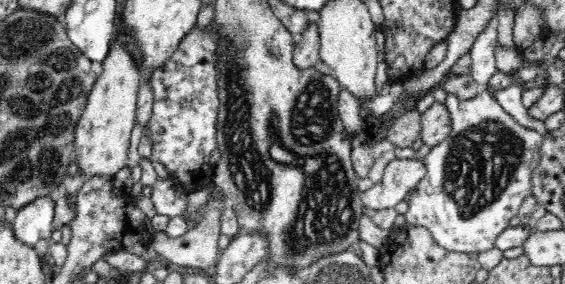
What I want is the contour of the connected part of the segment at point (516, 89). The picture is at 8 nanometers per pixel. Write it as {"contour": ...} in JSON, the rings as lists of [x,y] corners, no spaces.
{"contour":[[[513,80],[511,87],[507,87],[507,89],[496,91],[489,84],[485,89],[487,89],[488,93],[492,93],[492,97],[515,119],[515,122],[525,128],[537,131],[544,137],[547,136],[549,130],[546,127],[546,123],[534,119],[522,104],[521,98],[524,91],[520,81]]]}

